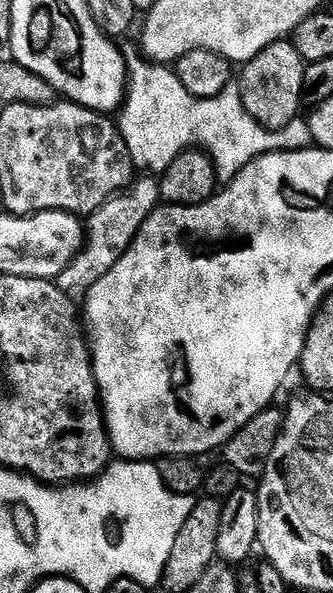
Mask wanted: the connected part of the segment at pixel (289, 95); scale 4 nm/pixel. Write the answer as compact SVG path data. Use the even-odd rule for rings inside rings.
M282 39L271 43L263 51L259 51L259 55L255 55L255 59L244 62L240 66L241 69L241 105L243 113L250 116L263 128L267 130L280 130L287 127L292 120L299 117L300 109L303 109L303 94L301 92L301 84L303 83L303 75L305 74L306 62L302 61L299 51L293 45L292 40Z

